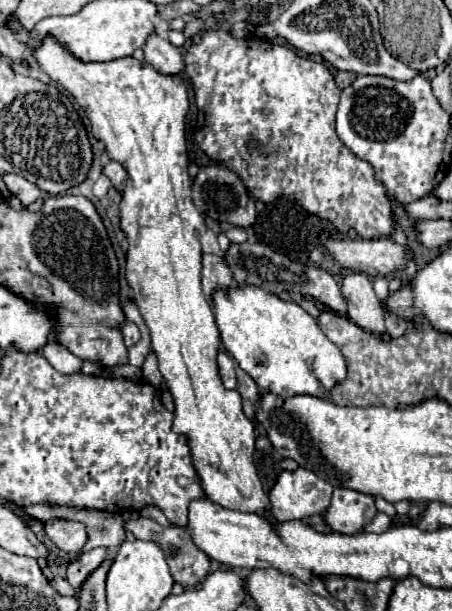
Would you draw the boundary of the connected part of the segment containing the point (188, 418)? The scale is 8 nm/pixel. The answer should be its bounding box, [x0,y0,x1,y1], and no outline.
[34,38,278,524]

